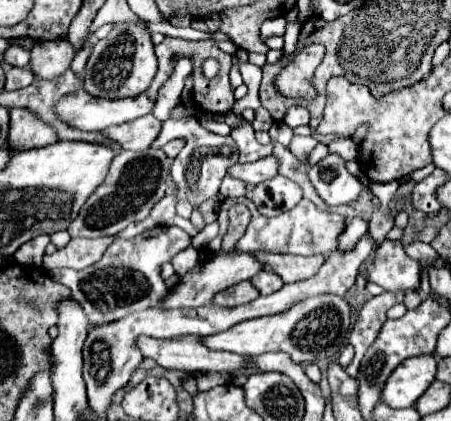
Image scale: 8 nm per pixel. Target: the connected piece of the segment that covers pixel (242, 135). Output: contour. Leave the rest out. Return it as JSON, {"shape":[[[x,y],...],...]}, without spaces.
{"shape":[[[241,117],[241,125],[238,130],[232,130],[232,138],[238,144],[238,164],[254,162],[272,154],[272,144],[262,145],[255,138],[255,131],[248,121]]]}

